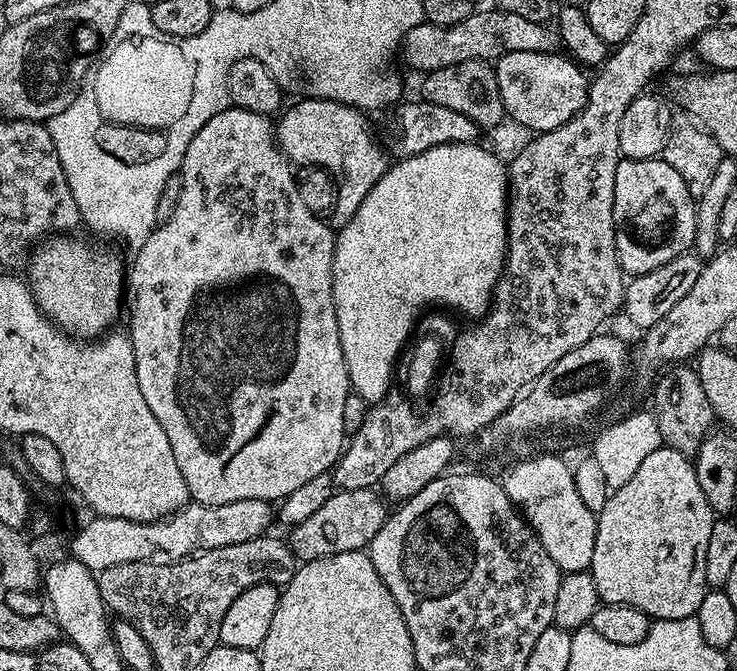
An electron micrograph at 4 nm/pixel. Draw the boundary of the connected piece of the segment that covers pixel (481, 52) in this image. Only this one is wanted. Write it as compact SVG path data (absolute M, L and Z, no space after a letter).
M491 10L492 12L473 11L471 16L454 22L454 26L434 26L430 23L419 24L406 34L402 45L402 57L419 74L442 70L442 66L458 66L458 62L487 60L495 62L506 54L518 50L531 52L555 52L561 47L560 34L548 24L530 22L518 14Z

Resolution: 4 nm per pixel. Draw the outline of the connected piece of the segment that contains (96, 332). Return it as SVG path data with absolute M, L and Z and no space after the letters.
M56 236L53 238L48 238L43 241L31 253L30 259L27 261L26 267L28 266L28 276L26 275L26 283L29 288L32 289L32 297L34 302L42 310L42 314L47 316L61 332L67 332L69 336L74 336L77 338L99 338L104 335L105 332L109 331L110 326L116 319L121 319L122 316L122 304L120 308L120 299L125 299L126 296L126 264L120 261L120 256L116 252L103 252L100 248L91 248L90 245L86 244L82 240L72 240L70 236Z

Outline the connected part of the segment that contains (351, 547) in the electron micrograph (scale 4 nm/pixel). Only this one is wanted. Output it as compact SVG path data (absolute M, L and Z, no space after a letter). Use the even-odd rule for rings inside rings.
M375 487L358 490L336 490L310 518L291 529L290 547L297 561L307 562L330 558L334 554L359 552L372 543L374 534L382 530L388 520L390 508L385 497ZM385 504L385 505L384 505Z

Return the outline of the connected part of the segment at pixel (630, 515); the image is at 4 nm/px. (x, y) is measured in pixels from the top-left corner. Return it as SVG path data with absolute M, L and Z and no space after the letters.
M661 446L649 454L634 478L626 486L615 489L596 517L594 558L591 573L594 586L605 604L625 604L642 610L653 621L677 620L695 616L702 598L709 591L706 582L706 542L714 513L702 486L698 486L695 463L678 450Z

